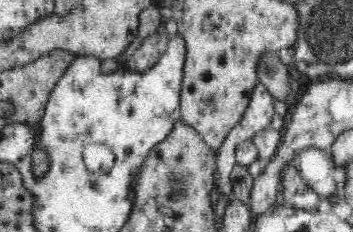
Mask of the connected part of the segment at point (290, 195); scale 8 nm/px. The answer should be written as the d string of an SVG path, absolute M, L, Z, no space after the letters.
M288 162L282 170L283 202L297 209L316 211L320 196L298 173L295 162Z

